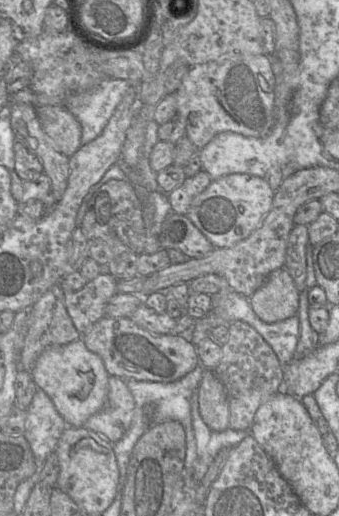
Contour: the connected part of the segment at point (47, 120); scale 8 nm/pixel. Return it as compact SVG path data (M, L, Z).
M37 106L36 114L43 130L62 154L71 157L81 147L81 124L66 108Z

